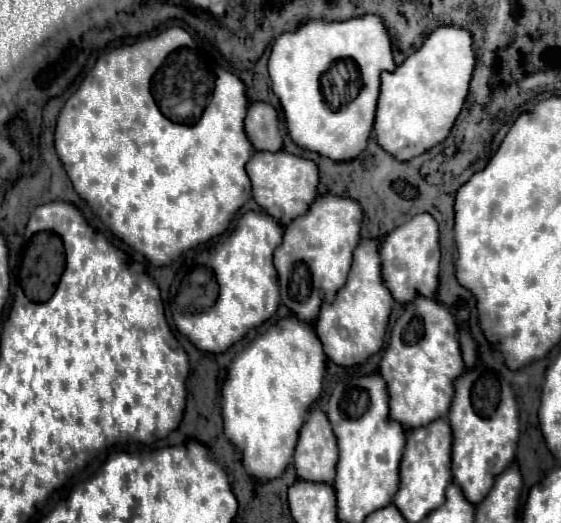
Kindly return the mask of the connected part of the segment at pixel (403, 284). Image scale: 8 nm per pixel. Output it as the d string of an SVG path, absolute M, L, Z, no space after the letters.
M420 213L404 225L390 231L380 245L380 263L384 285L390 289L396 303L408 305L416 295L434 297L438 287L438 263L440 263L440 247L438 247L438 223L428 213Z

